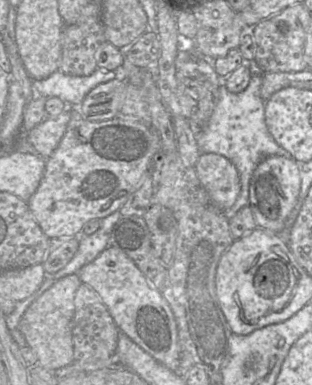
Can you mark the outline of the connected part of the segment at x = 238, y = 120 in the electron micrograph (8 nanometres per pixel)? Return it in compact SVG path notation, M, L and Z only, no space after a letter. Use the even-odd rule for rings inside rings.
M254 62L247 63L251 78L247 87L240 93L231 93L224 86L218 88L218 100L208 122L202 130L195 134L195 140L200 153L215 153L227 158L236 168L240 180L240 192L236 202L226 211L224 216L231 219L242 207L248 206L249 183L257 165L268 156L291 155L279 146L268 132L264 120L264 104L260 97L261 75Z

